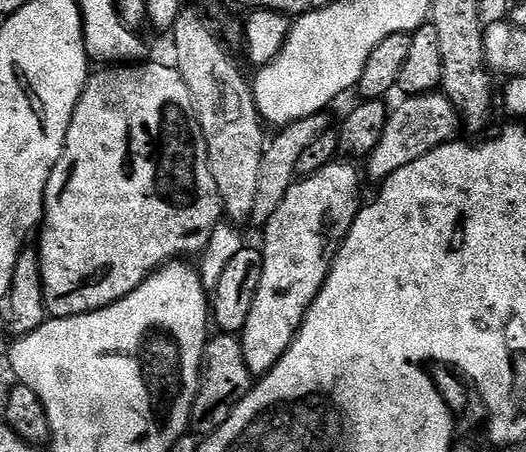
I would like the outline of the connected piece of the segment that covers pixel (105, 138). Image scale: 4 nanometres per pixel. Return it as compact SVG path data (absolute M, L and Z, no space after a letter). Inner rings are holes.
M145 61L145 62L137 62L137 63L135 63L135 64L133 64L133 65L119 65L119 66L107 66L107 67L106 67L106 68L105 68L105 69L98 69L98 70L95 70L95 71L94 71L94 72L93 72L93 74L91 74L91 76L90 76L90 78L89 78L89 79L87 79L87 80L86 80L86 87L85 87L85 89L84 89L84 90L82 90L82 96L81 96L81 97L80 97L80 101L79 101L79 102L78 102L78 104L77 104L77 105L76 105L76 109L75 109L75 110L74 110L74 112L73 112L73 113L72 113L72 121L71 121L71 122L70 122L70 124L69 124L69 125L68 125L68 137L67 137L67 138L66 138L66 140L65 140L65 141L64 141L64 153L60 153L60 161L56 161L56 165L55 165L55 166L54 166L54 168L53 168L53 169L52 169L52 173L51 173L51 174L50 174L50 176L49 176L49 177L48 177L48 185L47 185L47 186L46 186L46 209L45 209L45 211L43 211L43 213L42 213L42 222L41 222L41 224L40 224L40 232L41 232L41 231L42 231L42 240L40 240L40 241L39 241L39 243L36 243L36 250L37 250L37 252L38 252L38 264L40 264L40 266L42 266L42 280L43 280L43 281L44 281L44 297L45 297L45 298L46 298L46 310L47 310L47 312L49 312L49 314L50 314L50 315L51 315L51 316L53 316L53 318L56 318L56 319L63 319L63 318L64 318L64 317L72 317L72 316L73 316L73 315L87 315L87 314L88 314L88 313L92 313L92 312L93 312L93 311L95 311L95 310L96 310L96 309L104 309L104 308L105 308L105 307L107 307L107 306L108 306L108 305L112 305L112 304L113 304L113 303L115 303L115 302L116 302L116 301L120 301L120 300L121 300L121 299L123 299L123 298L124 298L124 297L128 297L128 293L132 293L132 292L133 292L133 291L135 291L135 289L136 289L136 288L138 288L138 286L139 286L139 285L141 285L141 284L142 284L142 283L143 283L143 281L144 281L144 280L145 280L145 279L147 279L147 277L148 277L148 276L149 276L149 275L150 275L150 274L152 274L152 272L153 272L153 271L156 271L156 270L158 270L158 268L160 268L160 267L165 267L165 266L166 266L166 264L167 264L167 263L169 263L169 262L171 262L171 261L178 261L178 260L181 260L181 259L182 259L182 258L183 258L183 257L190 257L190 256L186 256L186 255L193 255L193 257L198 257L198 256L200 256L200 255L201 255L201 254L202 254L202 251L203 251L203 250L204 250L204 249L205 249L205 247L206 247L206 246L207 246L207 245L208 245L208 241L209 241L209 238L210 238L210 237L212 237L212 231L213 231L213 230L214 230L214 229L216 229L216 227L217 227L217 225L218 225L218 223L220 223L220 222L223 222L223 219L224 219L224 212L223 212L223 209L222 209L222 198L221 198L221 197L220 197L220 189L219 189L219 188L218 188L218 186L217 186L217 185L216 185L216 177L212 177L212 169L211 169L211 168L210 168L210 166L209 166L209 165L208 165L208 149L207 149L207 148L206 148L206 142L205 142L205 141L204 141L204 133L203 133L203 132L202 132L202 126L201 126L201 125L200 125L200 124L198 124L198 118L197 118L197 117L196 117L196 113L195 113L195 112L194 112L194 106L193 106L193 105L192 105L192 97L191 97L191 96L190 96L190 90L189 90L189 89L188 89L188 85L184 85L184 77L180 77L180 73L179 73L179 72L178 72L178 68L177 68L177 67L175 67L175 66L173 66L173 65L167 65L167 67L165 67L165 65L164 65L164 64L162 64L162 63L152 63L152 62L153 62L153 61Z

